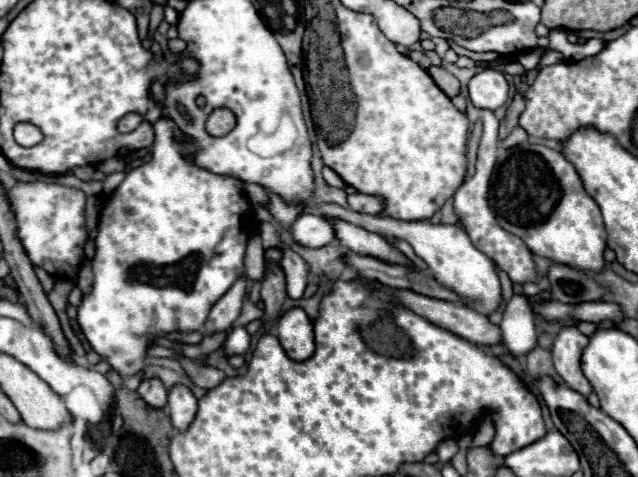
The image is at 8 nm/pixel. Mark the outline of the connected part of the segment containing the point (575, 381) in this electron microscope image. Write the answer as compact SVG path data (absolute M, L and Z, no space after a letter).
M561 328L553 344L553 364L557 374L571 390L583 396L591 394L591 384L585 380L579 368L581 352L587 342L589 342L587 336L583 336L577 328Z

